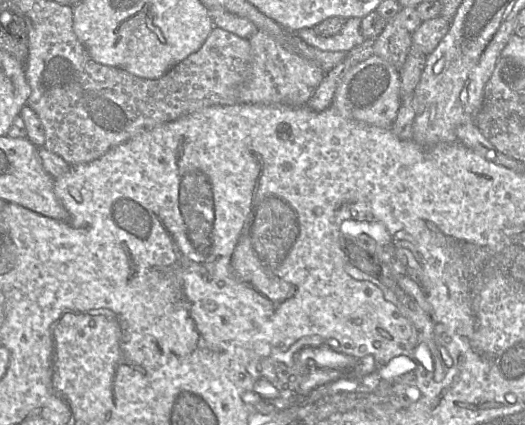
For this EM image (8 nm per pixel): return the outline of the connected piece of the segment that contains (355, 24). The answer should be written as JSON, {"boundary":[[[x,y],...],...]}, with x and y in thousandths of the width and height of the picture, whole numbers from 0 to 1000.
{"boundary":[[[690,42],[659,45],[650,73],[634,85],[608,85],[596,66],[581,66],[562,80],[583,104],[623,122],[663,122],[695,92],[686,78]]]}

